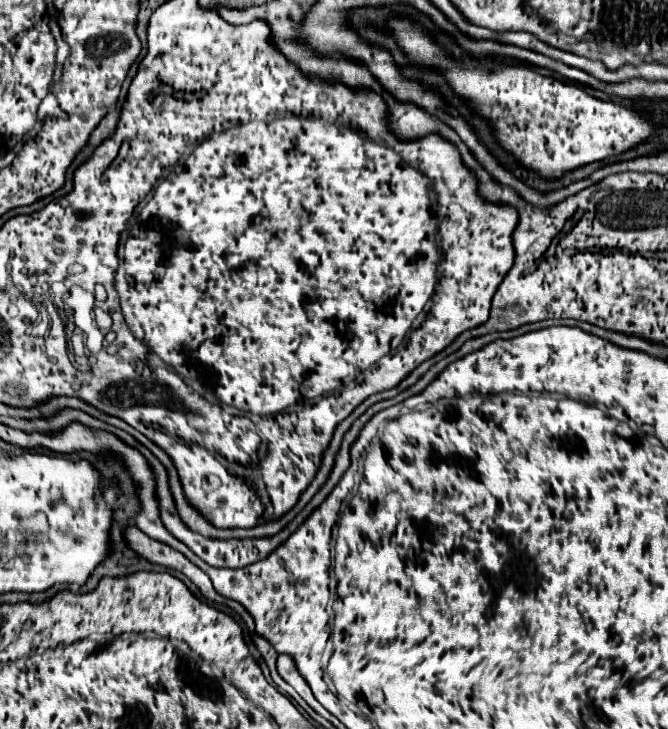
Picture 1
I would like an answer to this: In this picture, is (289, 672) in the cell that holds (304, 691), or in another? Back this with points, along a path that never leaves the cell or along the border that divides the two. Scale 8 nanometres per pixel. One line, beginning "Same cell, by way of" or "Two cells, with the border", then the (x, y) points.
Same cell, by way of (297, 682)

